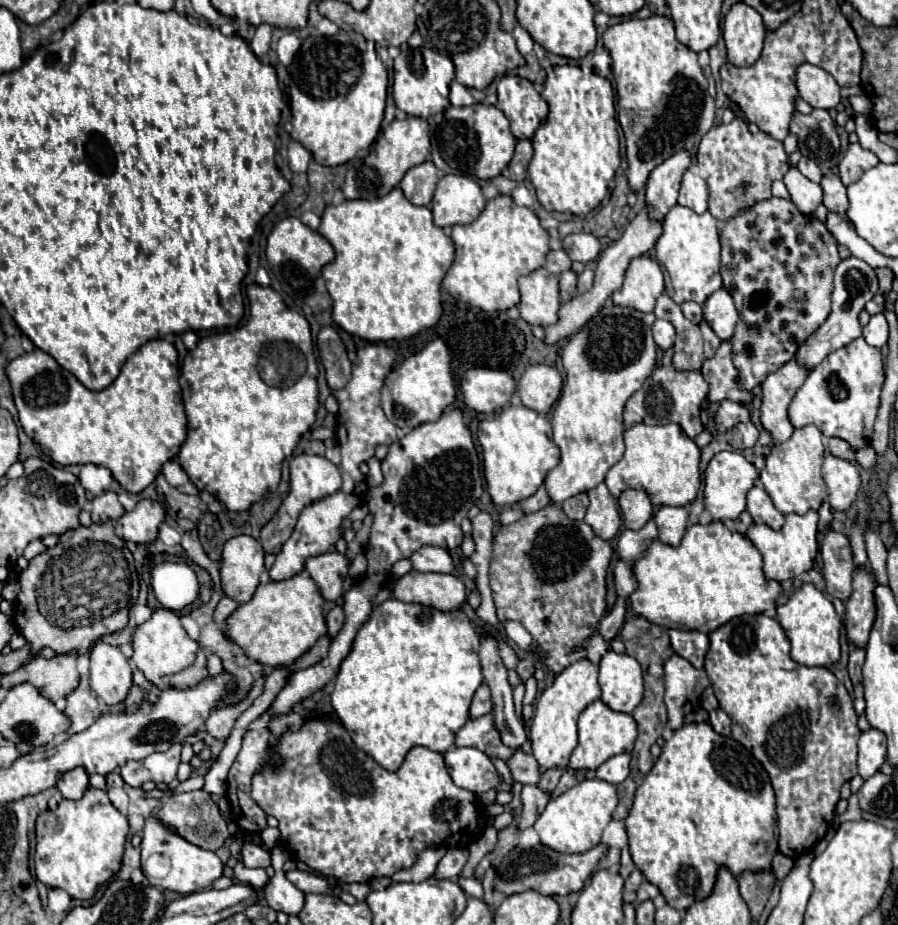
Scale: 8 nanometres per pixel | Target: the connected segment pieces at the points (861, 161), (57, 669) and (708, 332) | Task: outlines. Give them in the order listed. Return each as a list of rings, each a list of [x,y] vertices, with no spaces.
[[[846,153],[844,159],[840,161],[838,169],[840,169],[840,179],[844,185],[850,185],[850,183],[856,183],[864,171],[872,169],[874,165],[878,165],[880,161],[876,159],[874,155],[874,161],[868,159],[868,155],[852,155],[852,153]]]
[[[78,653],[56,655],[54,659],[34,657],[16,671],[2,675],[2,689],[10,689],[18,683],[32,683],[46,699],[58,701],[78,687],[76,657]]]
[[[706,321],[700,323],[700,329],[702,329],[702,335],[704,335],[704,357],[714,357],[718,345],[722,343],[716,333],[710,329],[710,325]]]

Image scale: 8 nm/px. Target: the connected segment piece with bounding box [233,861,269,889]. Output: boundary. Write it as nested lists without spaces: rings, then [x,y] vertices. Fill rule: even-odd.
[[[238,861],[233,870],[234,870],[234,878],[237,881],[251,885],[256,889],[263,889],[269,879],[265,872],[265,869],[247,868],[244,866],[242,861]]]

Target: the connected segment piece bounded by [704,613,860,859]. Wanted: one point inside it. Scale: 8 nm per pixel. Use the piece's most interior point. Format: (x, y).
(798, 721)

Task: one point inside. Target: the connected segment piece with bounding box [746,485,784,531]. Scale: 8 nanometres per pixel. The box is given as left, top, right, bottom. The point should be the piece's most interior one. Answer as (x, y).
(760, 506)

